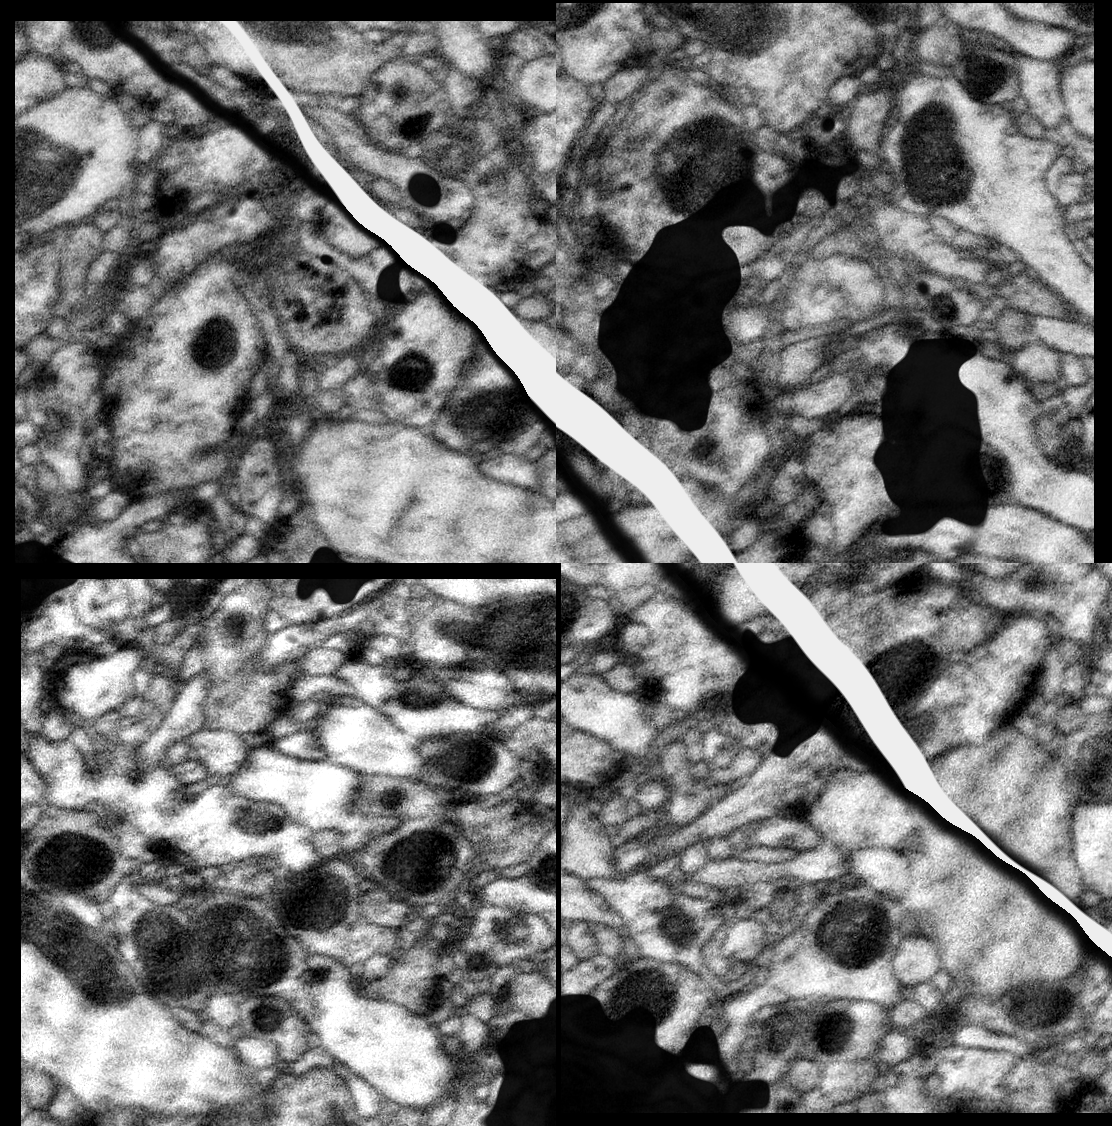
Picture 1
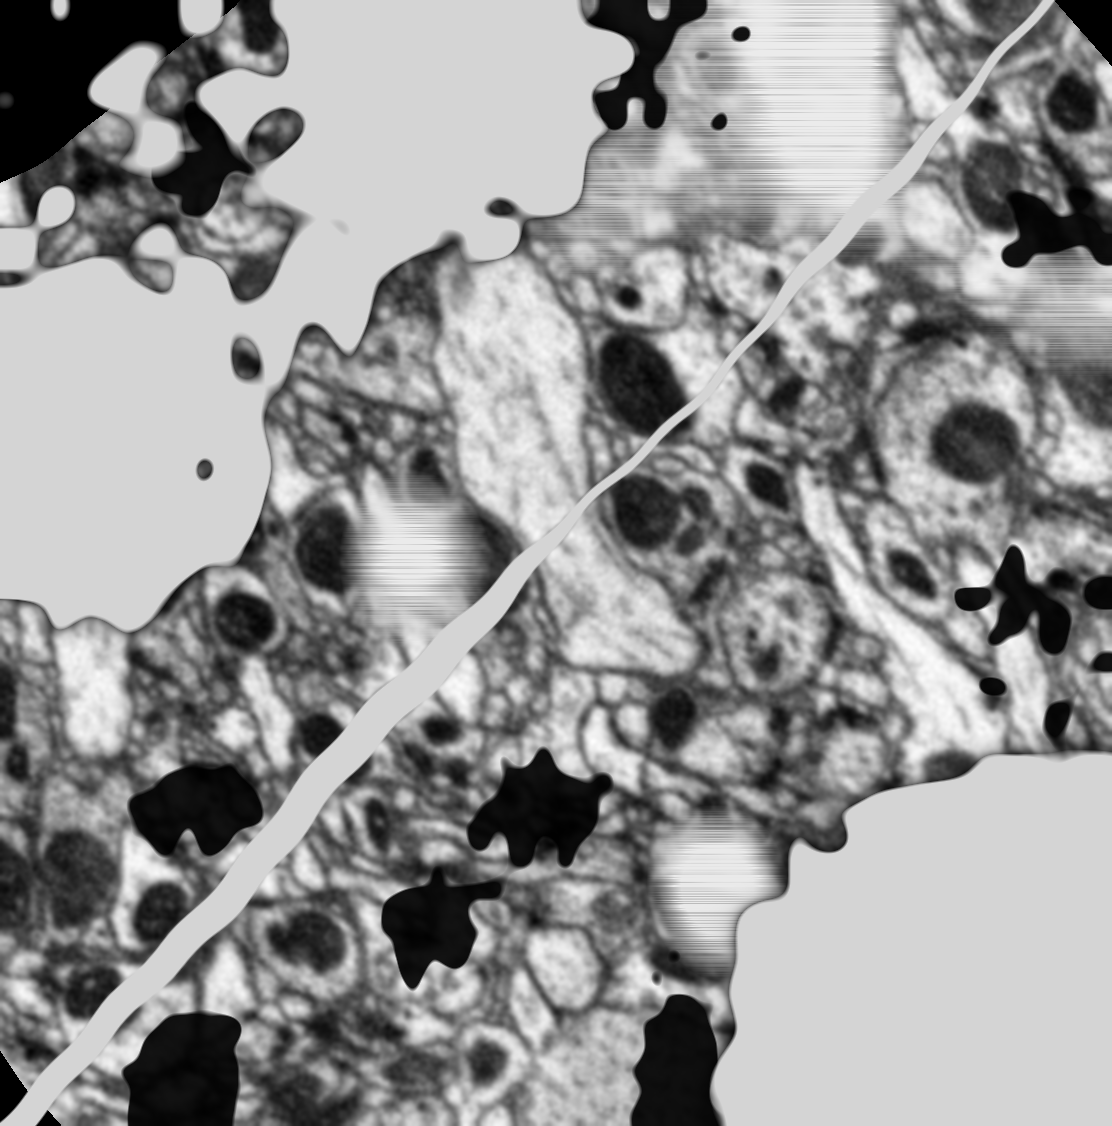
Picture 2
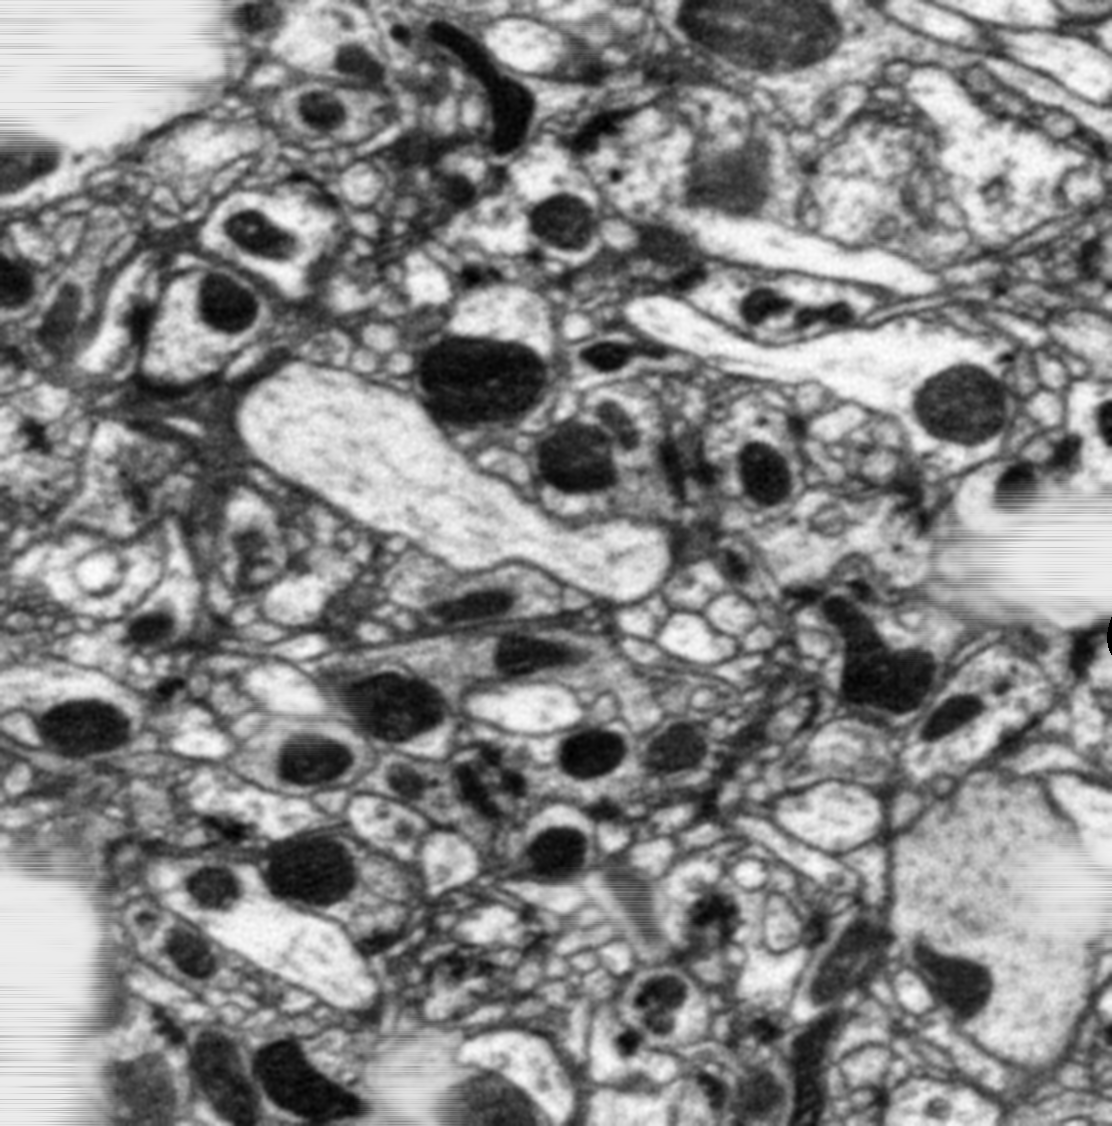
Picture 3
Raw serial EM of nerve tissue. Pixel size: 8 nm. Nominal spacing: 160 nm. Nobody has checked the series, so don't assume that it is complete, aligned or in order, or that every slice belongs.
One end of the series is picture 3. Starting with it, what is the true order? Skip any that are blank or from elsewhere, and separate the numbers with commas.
3, 2, 1

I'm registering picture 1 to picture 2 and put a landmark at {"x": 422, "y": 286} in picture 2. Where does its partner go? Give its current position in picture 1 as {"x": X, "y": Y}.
{"x": 280, "y": 515}

